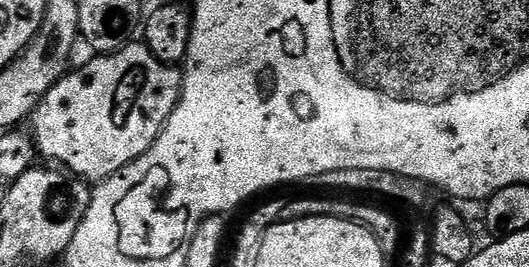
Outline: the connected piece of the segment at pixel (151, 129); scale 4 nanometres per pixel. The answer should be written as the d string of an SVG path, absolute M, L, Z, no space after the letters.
M129 43L116 53L102 53L91 59L81 69L73 68L65 73L36 104L30 118L30 136L36 142L37 154L48 160L45 162L63 167L85 183L99 183L150 151L180 101L184 79L177 66L159 61L143 43Z

